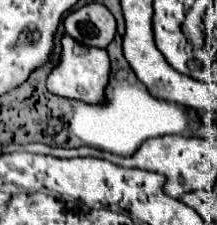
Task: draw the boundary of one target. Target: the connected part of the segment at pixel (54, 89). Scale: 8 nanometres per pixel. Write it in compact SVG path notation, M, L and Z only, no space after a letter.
M64 34L62 36L62 52L58 64L52 68L48 74L48 90L56 96L66 96L82 102L102 102L104 100L104 88L108 84L108 74L110 74L110 60L106 50L86 46L82 42L74 42L72 36Z

